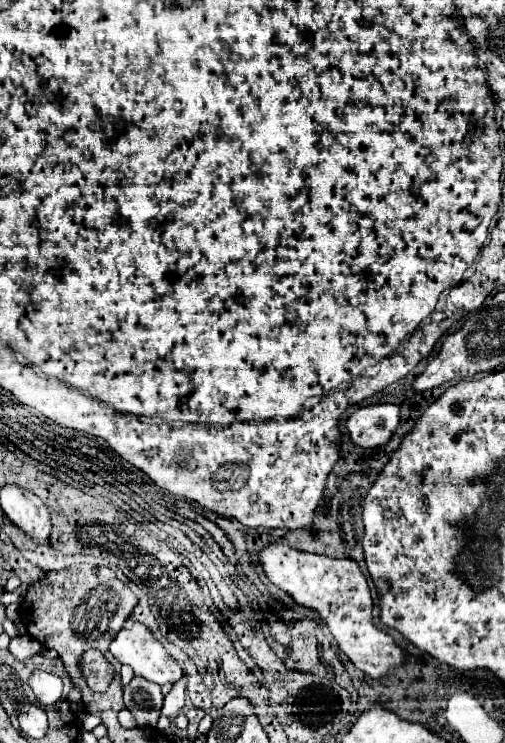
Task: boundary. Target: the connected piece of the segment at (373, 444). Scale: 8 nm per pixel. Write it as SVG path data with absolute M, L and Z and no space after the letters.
M373 404L355 410L347 420L347 434L361 448L377 448L391 440L401 420L399 404Z

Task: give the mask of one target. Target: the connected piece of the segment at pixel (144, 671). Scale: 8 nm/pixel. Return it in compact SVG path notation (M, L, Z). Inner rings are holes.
M131 622L125 626L115 636L109 650L121 664L129 664L135 674L155 684L173 684L183 674L183 668L175 662L175 658L141 622Z

